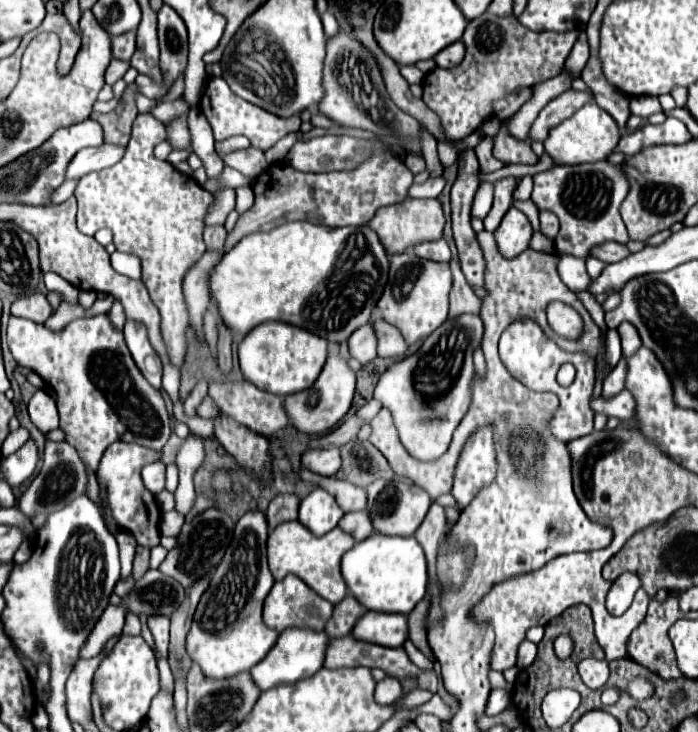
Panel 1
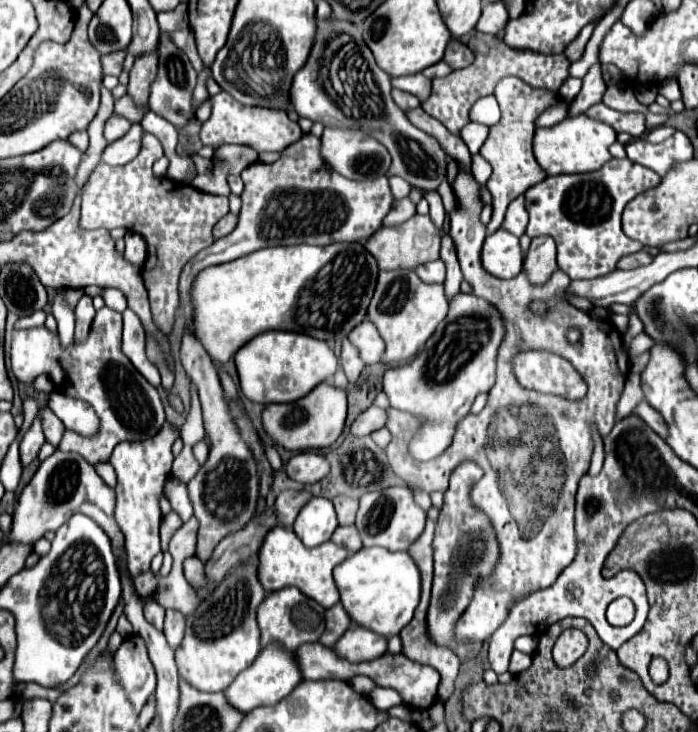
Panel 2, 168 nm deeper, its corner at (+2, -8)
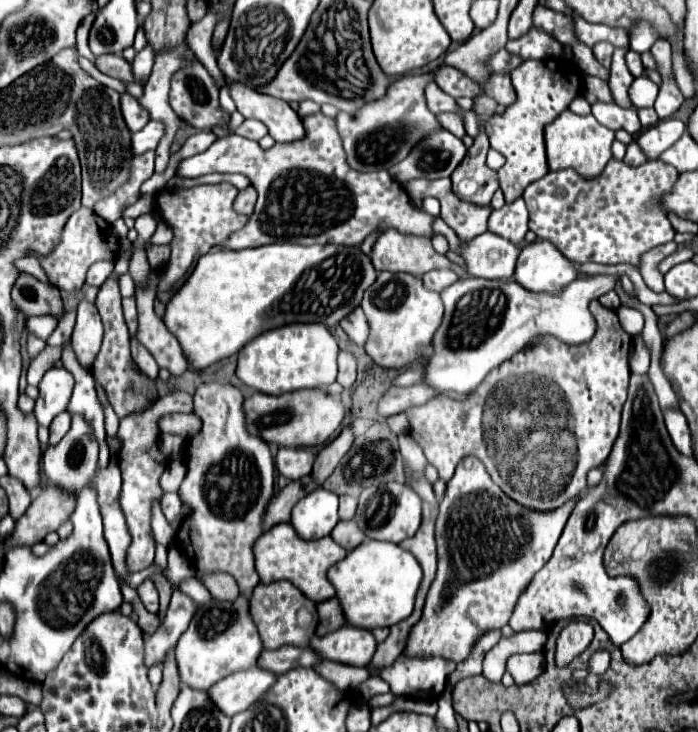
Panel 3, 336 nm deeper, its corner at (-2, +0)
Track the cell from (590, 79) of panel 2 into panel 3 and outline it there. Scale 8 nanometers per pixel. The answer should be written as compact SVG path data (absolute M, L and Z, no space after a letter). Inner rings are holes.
M599 42L599 44L595 44L595 48L593 48L593 54L595 54L595 58L603 64L603 68L611 68L611 56L613 56L613 46L609 44L609 42Z

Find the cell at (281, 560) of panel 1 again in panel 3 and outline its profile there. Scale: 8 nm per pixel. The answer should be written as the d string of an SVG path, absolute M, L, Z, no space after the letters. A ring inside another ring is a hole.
M279 524L263 532L255 540L253 554L255 554L255 568L263 584L271 584L277 580L289 580L313 602L325 602L327 598L333 598L337 594L335 586L327 578L327 570L335 562L343 560L347 556L347 550L343 550L331 536L325 536L321 540L303 540L297 536L291 524Z

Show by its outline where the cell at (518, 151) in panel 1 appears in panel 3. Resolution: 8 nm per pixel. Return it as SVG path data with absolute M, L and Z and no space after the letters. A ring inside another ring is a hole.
M567 58L525 60L519 68L511 72L511 80L517 92L515 104L511 104L503 116L493 116L485 124L485 134L489 136L491 148L501 152L507 160L497 170L507 204L517 200L531 182L539 180L549 172L543 142L543 126L557 118L569 106L569 102L581 94L583 86L581 72Z

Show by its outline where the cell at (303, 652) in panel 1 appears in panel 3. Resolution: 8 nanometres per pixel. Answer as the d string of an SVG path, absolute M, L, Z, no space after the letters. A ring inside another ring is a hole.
M253 666L251 670L239 670L219 680L211 686L209 696L219 710L227 716L235 716L255 704L275 682L277 674L261 666Z

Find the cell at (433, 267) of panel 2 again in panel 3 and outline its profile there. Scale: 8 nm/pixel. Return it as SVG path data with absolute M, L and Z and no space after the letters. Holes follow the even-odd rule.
M439 268L439 270L431 270L431 272L423 274L423 284L435 292L441 292L443 288L451 286L453 282L457 282L457 274L451 268Z

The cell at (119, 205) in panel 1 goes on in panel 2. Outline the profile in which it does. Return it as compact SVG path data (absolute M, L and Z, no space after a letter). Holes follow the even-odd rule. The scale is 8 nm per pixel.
M149 132L143 134L143 146L135 160L125 166L97 164L83 190L81 226L93 228L127 228L141 234L147 242L147 262L141 268L145 288L149 292L151 316L155 326L169 334L175 310L179 306L179 274L181 268L203 248L215 242L213 226L229 212L229 200L225 196L211 196L195 190L193 186L173 182L169 178L155 178L151 166L163 156L163 148Z

